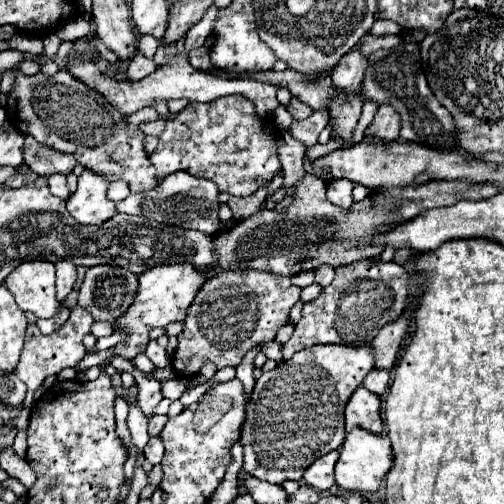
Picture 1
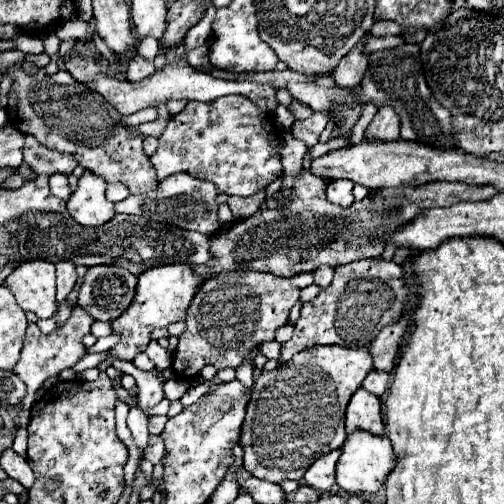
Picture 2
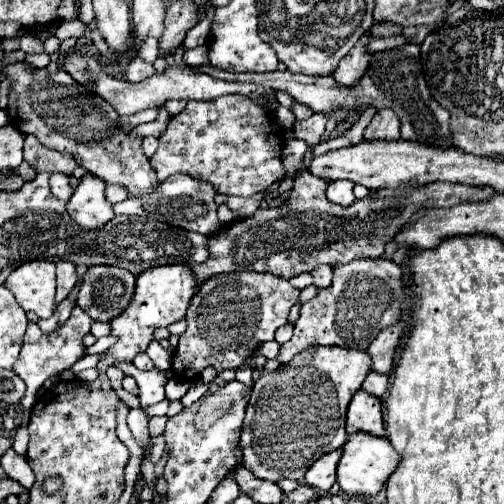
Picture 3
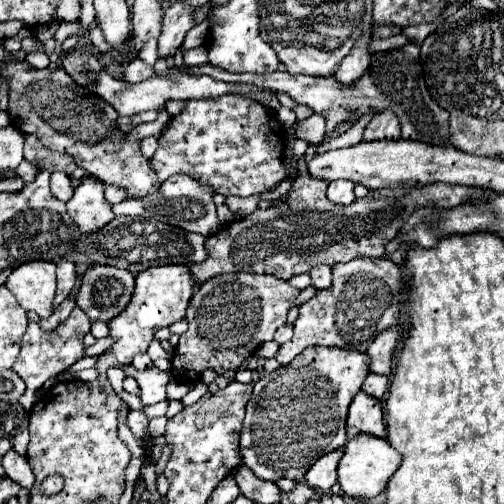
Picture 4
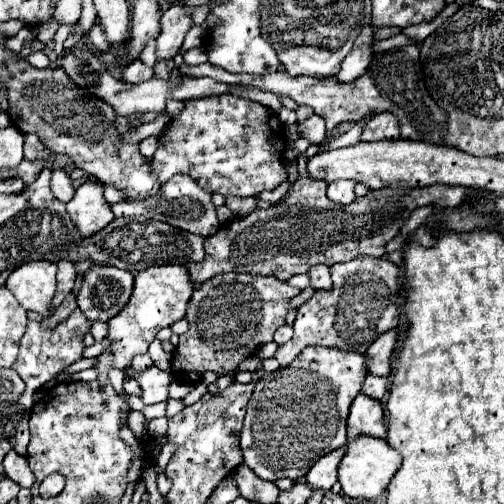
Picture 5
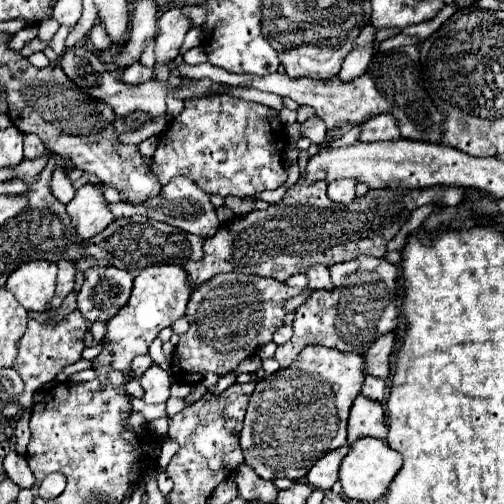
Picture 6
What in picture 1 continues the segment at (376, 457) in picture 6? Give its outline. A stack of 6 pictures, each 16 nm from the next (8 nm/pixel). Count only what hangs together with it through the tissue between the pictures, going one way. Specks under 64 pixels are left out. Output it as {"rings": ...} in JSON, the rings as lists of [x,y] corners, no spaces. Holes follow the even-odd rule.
{"rings":[[[354,428],[346,434],[344,444],[340,446],[340,458],[336,462],[336,484],[346,492],[358,492],[358,494],[372,494],[380,488],[382,480],[392,468],[392,446],[388,436],[376,436],[368,430]]]}

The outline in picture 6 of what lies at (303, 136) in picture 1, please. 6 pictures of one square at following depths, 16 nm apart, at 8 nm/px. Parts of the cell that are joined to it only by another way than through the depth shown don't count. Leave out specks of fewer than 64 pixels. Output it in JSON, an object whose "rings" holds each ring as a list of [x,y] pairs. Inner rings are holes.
{"rings":[[[312,116],[308,118],[304,124],[302,124],[302,136],[310,138],[314,144],[322,144],[324,138],[326,138],[326,126],[324,122],[318,118],[318,116]]]}

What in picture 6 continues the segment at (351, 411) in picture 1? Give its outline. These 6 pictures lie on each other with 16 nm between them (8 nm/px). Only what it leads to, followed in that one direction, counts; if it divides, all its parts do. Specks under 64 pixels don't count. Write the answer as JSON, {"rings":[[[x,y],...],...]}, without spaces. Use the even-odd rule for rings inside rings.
{"rings":[[[358,396],[354,400],[350,420],[348,420],[348,444],[356,442],[358,438],[380,438],[386,440],[388,426],[384,420],[384,410],[374,400],[364,400]]]}

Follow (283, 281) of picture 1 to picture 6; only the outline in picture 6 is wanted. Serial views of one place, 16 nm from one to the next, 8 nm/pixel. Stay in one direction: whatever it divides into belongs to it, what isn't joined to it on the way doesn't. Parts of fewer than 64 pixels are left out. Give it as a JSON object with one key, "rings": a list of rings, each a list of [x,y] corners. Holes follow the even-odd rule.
{"rings":[[[218,274],[218,278],[212,278],[204,282],[202,286],[194,288],[188,300],[188,310],[186,316],[190,320],[190,330],[180,336],[180,342],[176,344],[174,358],[170,372],[176,382],[182,384],[196,384],[202,380],[206,372],[216,372],[220,376],[232,372],[242,360],[250,358],[256,354],[256,350],[272,340],[272,334],[282,326],[282,320],[286,316],[284,312],[284,300],[296,296],[300,290],[290,288],[274,278],[256,278],[256,294],[254,294],[254,276],[248,274]]]}

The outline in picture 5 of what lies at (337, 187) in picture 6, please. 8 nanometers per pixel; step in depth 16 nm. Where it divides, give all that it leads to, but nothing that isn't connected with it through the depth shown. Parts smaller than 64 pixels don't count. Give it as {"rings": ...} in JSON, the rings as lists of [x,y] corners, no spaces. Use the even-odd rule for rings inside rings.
{"rings":[[[338,180],[328,184],[328,198],[334,200],[336,204],[350,204],[356,196],[354,196],[354,180]]]}

